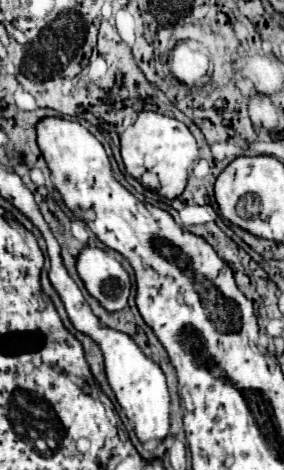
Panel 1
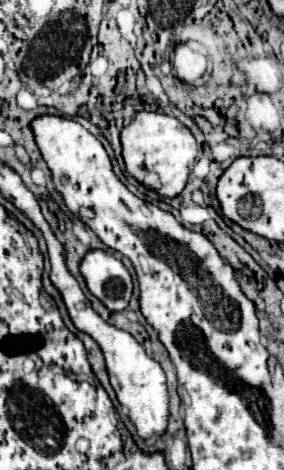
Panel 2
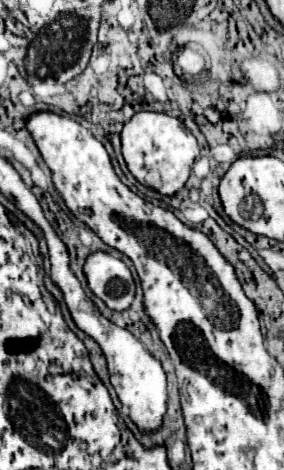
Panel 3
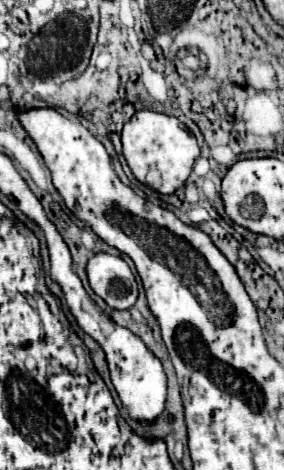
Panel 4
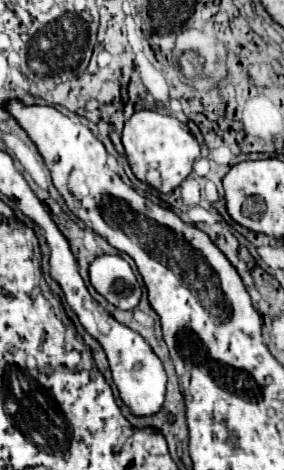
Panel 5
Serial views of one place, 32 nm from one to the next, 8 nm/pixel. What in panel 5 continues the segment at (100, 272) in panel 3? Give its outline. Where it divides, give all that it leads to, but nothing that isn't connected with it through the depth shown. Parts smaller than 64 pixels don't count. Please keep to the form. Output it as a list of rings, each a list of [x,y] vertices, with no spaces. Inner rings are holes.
[[[102,254],[90,262],[90,282],[98,294],[102,294],[112,306],[120,310],[132,310],[140,298],[140,284],[130,264],[120,256]]]

